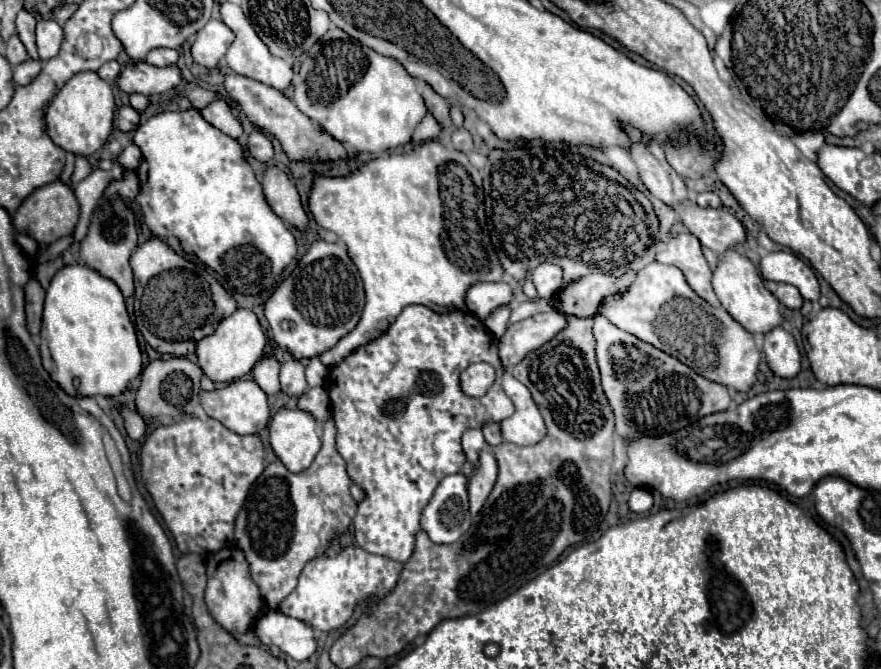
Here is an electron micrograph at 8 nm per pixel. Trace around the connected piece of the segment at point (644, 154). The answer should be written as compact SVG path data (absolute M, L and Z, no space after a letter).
M626 124L622 128L628 132L630 140L634 142L630 148L630 156L636 162L640 170L640 178L644 186L650 190L650 194L654 194L670 208L678 208L680 204L684 204L688 200L688 188L684 180L674 172L674 168L666 162L662 146L656 142L652 142L650 146L642 146L638 142L640 140L638 130Z

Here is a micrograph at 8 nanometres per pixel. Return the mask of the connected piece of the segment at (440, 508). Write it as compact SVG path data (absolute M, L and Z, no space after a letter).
M466 474L444 476L430 504L424 508L420 524L436 544L452 544L470 528Z

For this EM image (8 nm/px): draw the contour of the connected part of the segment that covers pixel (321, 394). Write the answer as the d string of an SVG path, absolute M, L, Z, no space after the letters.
M322 386L310 388L300 396L298 408L310 412L318 422L326 422L330 416L330 398L326 396L326 390Z

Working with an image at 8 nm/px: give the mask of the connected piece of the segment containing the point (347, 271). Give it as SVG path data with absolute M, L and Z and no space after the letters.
M318 240L268 298L264 312L270 322L274 342L278 346L286 346L294 360L304 362L334 348L342 336L352 332L362 316L362 308L364 286L348 250L342 244Z

